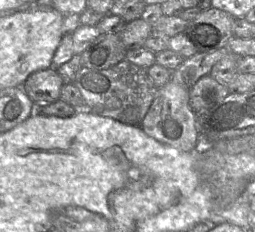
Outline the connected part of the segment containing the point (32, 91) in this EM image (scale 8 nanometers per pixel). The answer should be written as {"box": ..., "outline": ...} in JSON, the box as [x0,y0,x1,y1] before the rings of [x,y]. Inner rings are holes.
{"box":[22,67,63,106],"outline":[[[50,67],[32,73],[25,80],[22,88],[32,102],[45,106],[60,98],[63,84],[57,70]]]}

